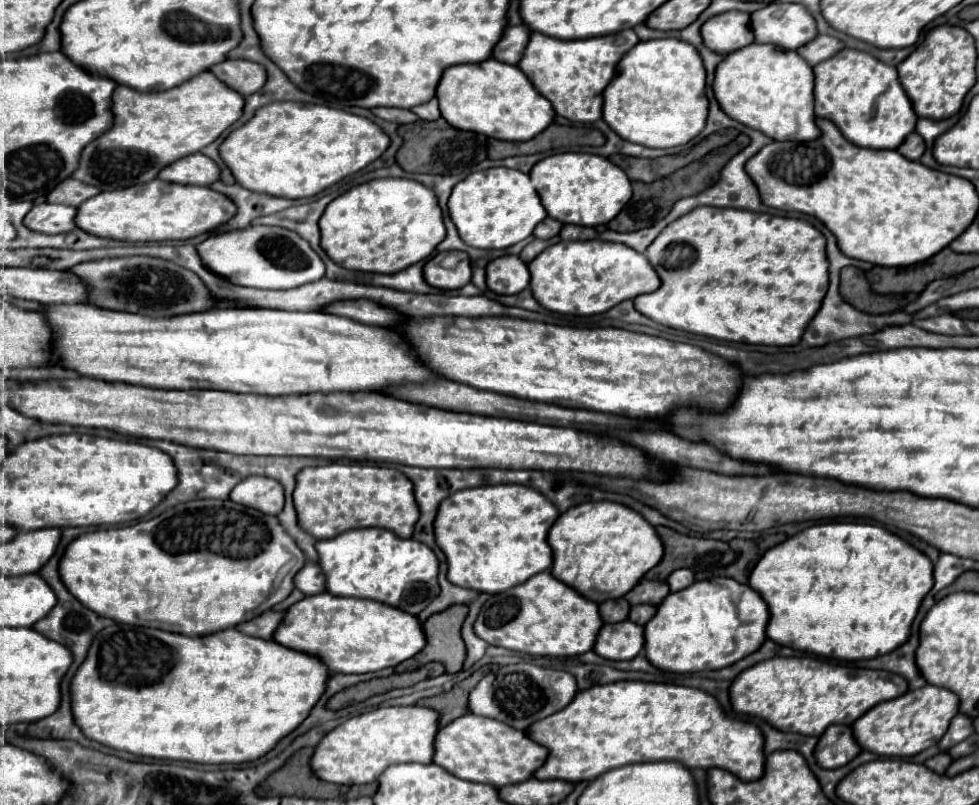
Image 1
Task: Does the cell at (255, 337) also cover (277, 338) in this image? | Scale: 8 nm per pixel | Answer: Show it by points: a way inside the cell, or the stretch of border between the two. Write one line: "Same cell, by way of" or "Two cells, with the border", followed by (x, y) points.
Same cell, by way of (272, 333)

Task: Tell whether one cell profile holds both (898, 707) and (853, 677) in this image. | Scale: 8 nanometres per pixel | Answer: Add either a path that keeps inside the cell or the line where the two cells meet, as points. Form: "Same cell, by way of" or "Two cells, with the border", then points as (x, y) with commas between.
Two cells, with the border (851, 726), (862, 714), (868, 712), (876, 704), (897, 698), (905, 694), (909, 689)

